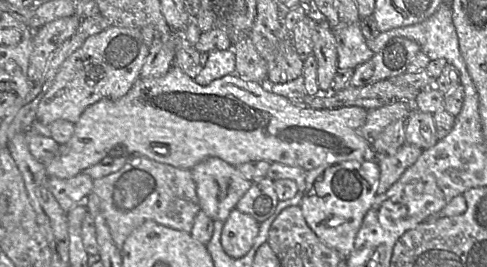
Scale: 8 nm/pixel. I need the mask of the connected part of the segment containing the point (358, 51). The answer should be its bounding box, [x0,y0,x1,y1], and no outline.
[333,22,375,69]

